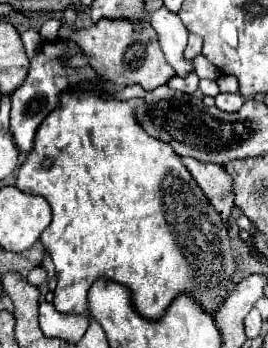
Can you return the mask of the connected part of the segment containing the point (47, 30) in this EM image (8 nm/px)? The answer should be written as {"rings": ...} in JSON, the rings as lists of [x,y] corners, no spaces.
{"rings":[[[50,19],[46,21],[39,33],[43,42],[50,42],[52,40],[56,40],[58,38],[58,30],[62,25],[61,20],[58,19]]]}

